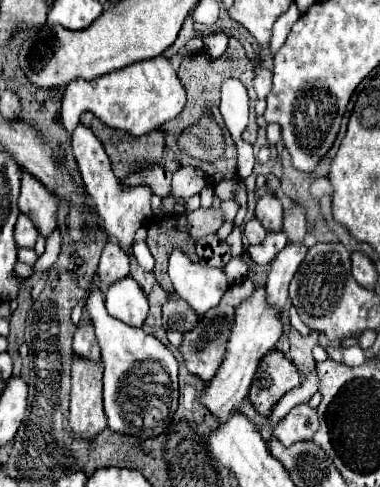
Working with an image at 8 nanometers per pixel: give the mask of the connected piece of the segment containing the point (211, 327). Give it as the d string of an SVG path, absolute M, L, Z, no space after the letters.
M250 279L242 281L242 283L236 283L236 285L230 285L230 289L224 293L222 301L210 309L196 325L194 331L188 331L184 333L184 339L182 339L182 355L184 355L184 361L186 361L186 367L190 369L190 373L198 375L200 379L204 381L212 381L214 375L218 373L222 361L224 361L224 355L226 355L226 345L228 345L228 339L230 339L230 331L232 331L232 321L234 321L234 311L236 307L250 299L254 293L254 283Z

